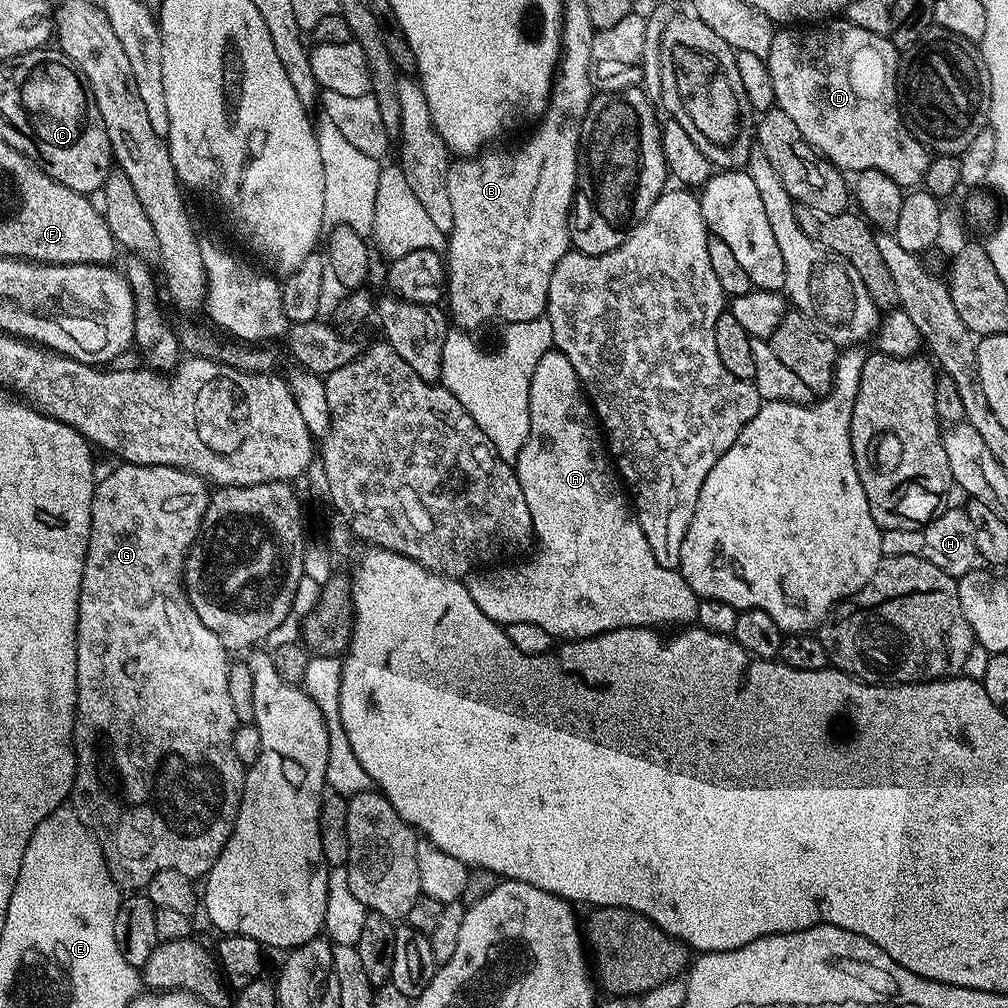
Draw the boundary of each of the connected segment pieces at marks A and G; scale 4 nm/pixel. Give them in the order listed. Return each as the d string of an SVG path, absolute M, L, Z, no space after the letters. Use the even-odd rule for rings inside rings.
M549 350L546 354L542 354L542 358L538 360L538 366L534 366L534 378L530 382L530 434L514 462L514 467L518 482L522 486L522 494L526 494L526 506L530 506L536 557L533 560L525 559L523 562L508 562L503 566L488 566L467 577L466 583L470 598L474 598L474 602L478 602L478 610L482 610L482 614L486 614L486 618L490 618L495 624L501 626L507 626L514 622L530 622L533 626L542 626L542 630L546 630L546 634L550 634L560 642L601 636L606 629L655 628L664 630L667 624L688 626L697 619L698 597L696 592L690 590L690 586L684 581L684 575L679 570L658 566L658 558L654 558L654 550L650 550L650 542L646 542L646 534L642 534L642 526L630 503L629 493L613 465L602 429L596 419L596 413L592 411L588 397L584 395L584 389L580 387L578 374L574 370L574 366L570 366L570 358L566 358L566 354Z
M121 463L119 467L109 476L99 477L92 495L90 538L82 566L76 623L76 721L72 727L72 743L76 749L76 781L72 784L70 807L76 811L81 824L85 824L89 833L100 843L108 873L117 888L144 890L150 878L162 870L178 870L178 874L193 878L207 877L236 824L240 799L244 793L246 765L235 753L234 738L238 721L234 706L230 703L229 649L224 648L218 634L214 634L214 630L207 628L202 618L194 614L194 606L190 606L190 598L184 589L184 557L200 535L210 495L209 485L204 477L183 472L174 466Z

